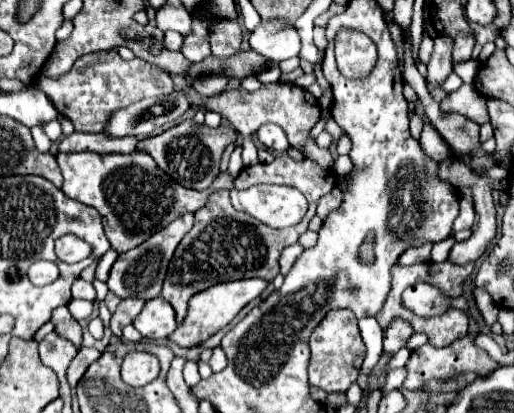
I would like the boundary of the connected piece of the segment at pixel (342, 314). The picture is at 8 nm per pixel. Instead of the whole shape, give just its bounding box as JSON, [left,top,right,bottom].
[308,311,366,393]

